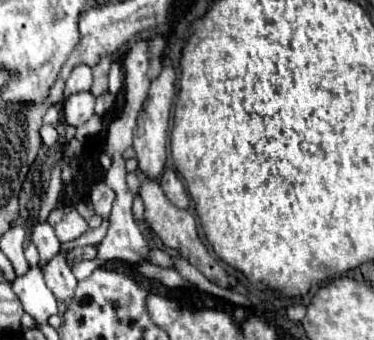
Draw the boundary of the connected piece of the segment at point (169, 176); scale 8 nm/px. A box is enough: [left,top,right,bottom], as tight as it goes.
[160,169,188,209]

